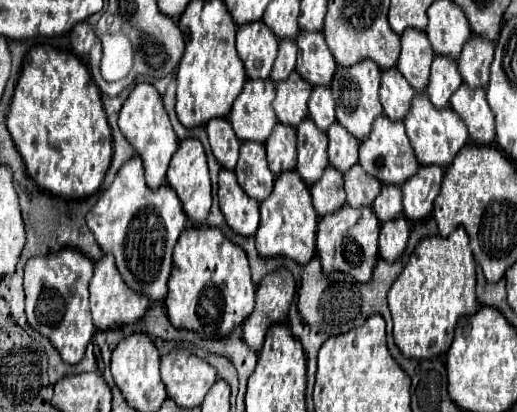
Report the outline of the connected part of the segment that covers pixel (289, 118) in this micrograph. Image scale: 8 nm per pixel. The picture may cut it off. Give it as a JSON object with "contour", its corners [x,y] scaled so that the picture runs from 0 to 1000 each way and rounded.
{"contour":[[[573,172],[561,187],[534,206],[534,240],[530,269],[542,299],[576,308],[584,289],[596,284],[596,240],[603,226],[603,206],[588,197]]]}

